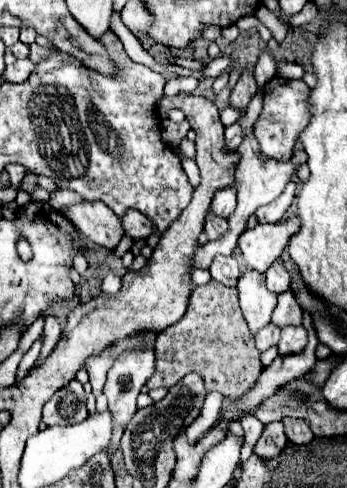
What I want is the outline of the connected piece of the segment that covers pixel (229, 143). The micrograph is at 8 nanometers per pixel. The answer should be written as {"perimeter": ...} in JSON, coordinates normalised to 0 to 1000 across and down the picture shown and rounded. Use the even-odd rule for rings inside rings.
{"perimeter":[[[666,254],[666,258],[654,258],[648,262],[648,299],[660,303],[660,311],[666,307],[677,307],[689,295],[695,295],[695,262],[689,262],[689,254]]]}

